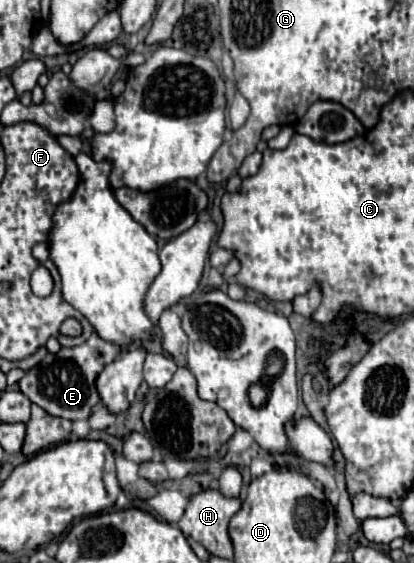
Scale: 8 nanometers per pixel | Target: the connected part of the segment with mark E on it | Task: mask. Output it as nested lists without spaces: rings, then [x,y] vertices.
[[[97,334],[75,348],[61,348],[55,356],[47,354],[47,358],[33,370],[29,370],[19,380],[19,390],[35,404],[45,408],[51,416],[61,416],[67,420],[85,420],[91,414],[91,408],[99,404],[99,394],[95,390],[95,378],[101,374],[105,364],[119,358],[121,348],[101,340]]]

